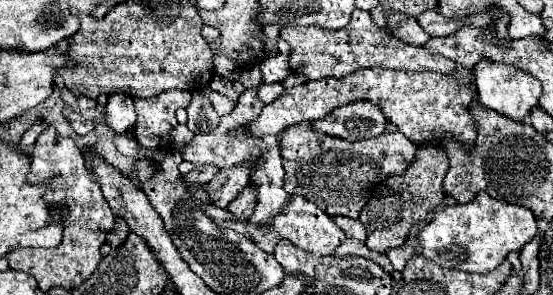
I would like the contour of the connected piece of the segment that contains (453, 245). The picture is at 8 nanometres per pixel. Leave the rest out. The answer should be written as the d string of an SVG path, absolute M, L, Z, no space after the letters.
M480 192L480 196L468 204L454 204L436 212L434 220L418 234L418 242L422 246L422 254L442 268L490 272L502 264L510 252L520 252L536 232L536 216L528 208L500 202L490 198L486 192Z

